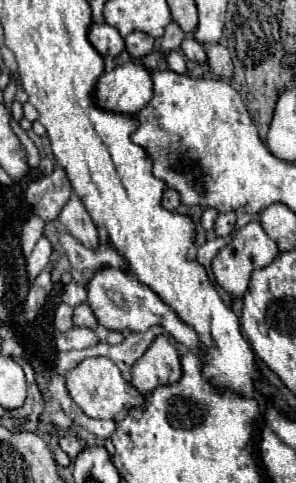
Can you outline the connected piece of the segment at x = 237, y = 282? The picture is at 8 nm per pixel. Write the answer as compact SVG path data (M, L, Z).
M248 223L246 227L238 229L234 239L216 255L216 261L212 261L212 271L216 281L234 297L244 295L244 291L248 289L248 281L254 269L260 269L264 265L268 265L276 255L280 253L276 241L272 241L260 223Z

